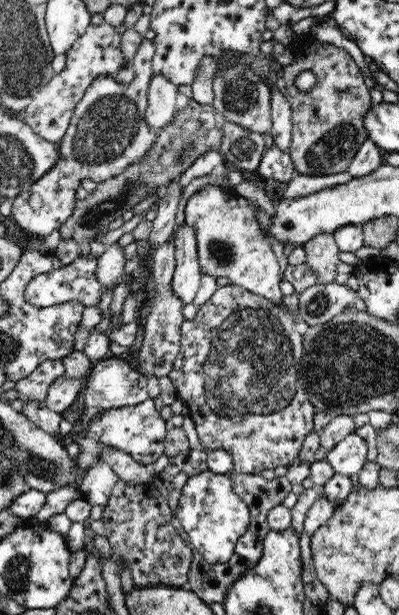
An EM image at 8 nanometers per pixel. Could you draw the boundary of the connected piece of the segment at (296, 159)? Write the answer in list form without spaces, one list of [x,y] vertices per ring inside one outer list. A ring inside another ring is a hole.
[[[304,35],[304,37],[305,39],[302,41],[294,41],[289,44],[298,55],[296,61],[278,68],[278,74],[284,77],[286,84],[284,92],[292,106],[291,144],[287,151],[296,174],[329,176],[333,173],[347,171],[353,156],[357,154],[357,148],[363,144],[363,140],[367,140],[367,131],[363,127],[363,117],[361,116],[369,110],[369,104],[372,101],[361,70],[343,48],[309,39],[308,35]],[[303,70],[314,72],[318,78],[317,88],[309,94],[301,94],[293,84],[294,77]]]

